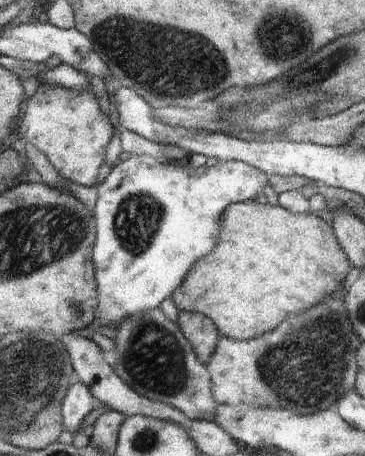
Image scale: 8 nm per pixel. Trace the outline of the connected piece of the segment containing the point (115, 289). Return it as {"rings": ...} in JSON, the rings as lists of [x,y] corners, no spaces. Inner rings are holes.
{"rings":[[[132,155],[119,161],[104,182],[98,186],[97,201],[92,210],[96,218],[96,242],[92,250],[96,268],[97,300],[95,318],[120,323],[128,316],[160,306],[184,284],[196,258],[212,252],[218,244],[220,220],[232,203],[254,201],[263,192],[266,173],[242,161],[217,161],[214,166],[193,167],[188,162],[170,162],[150,155]]]}

